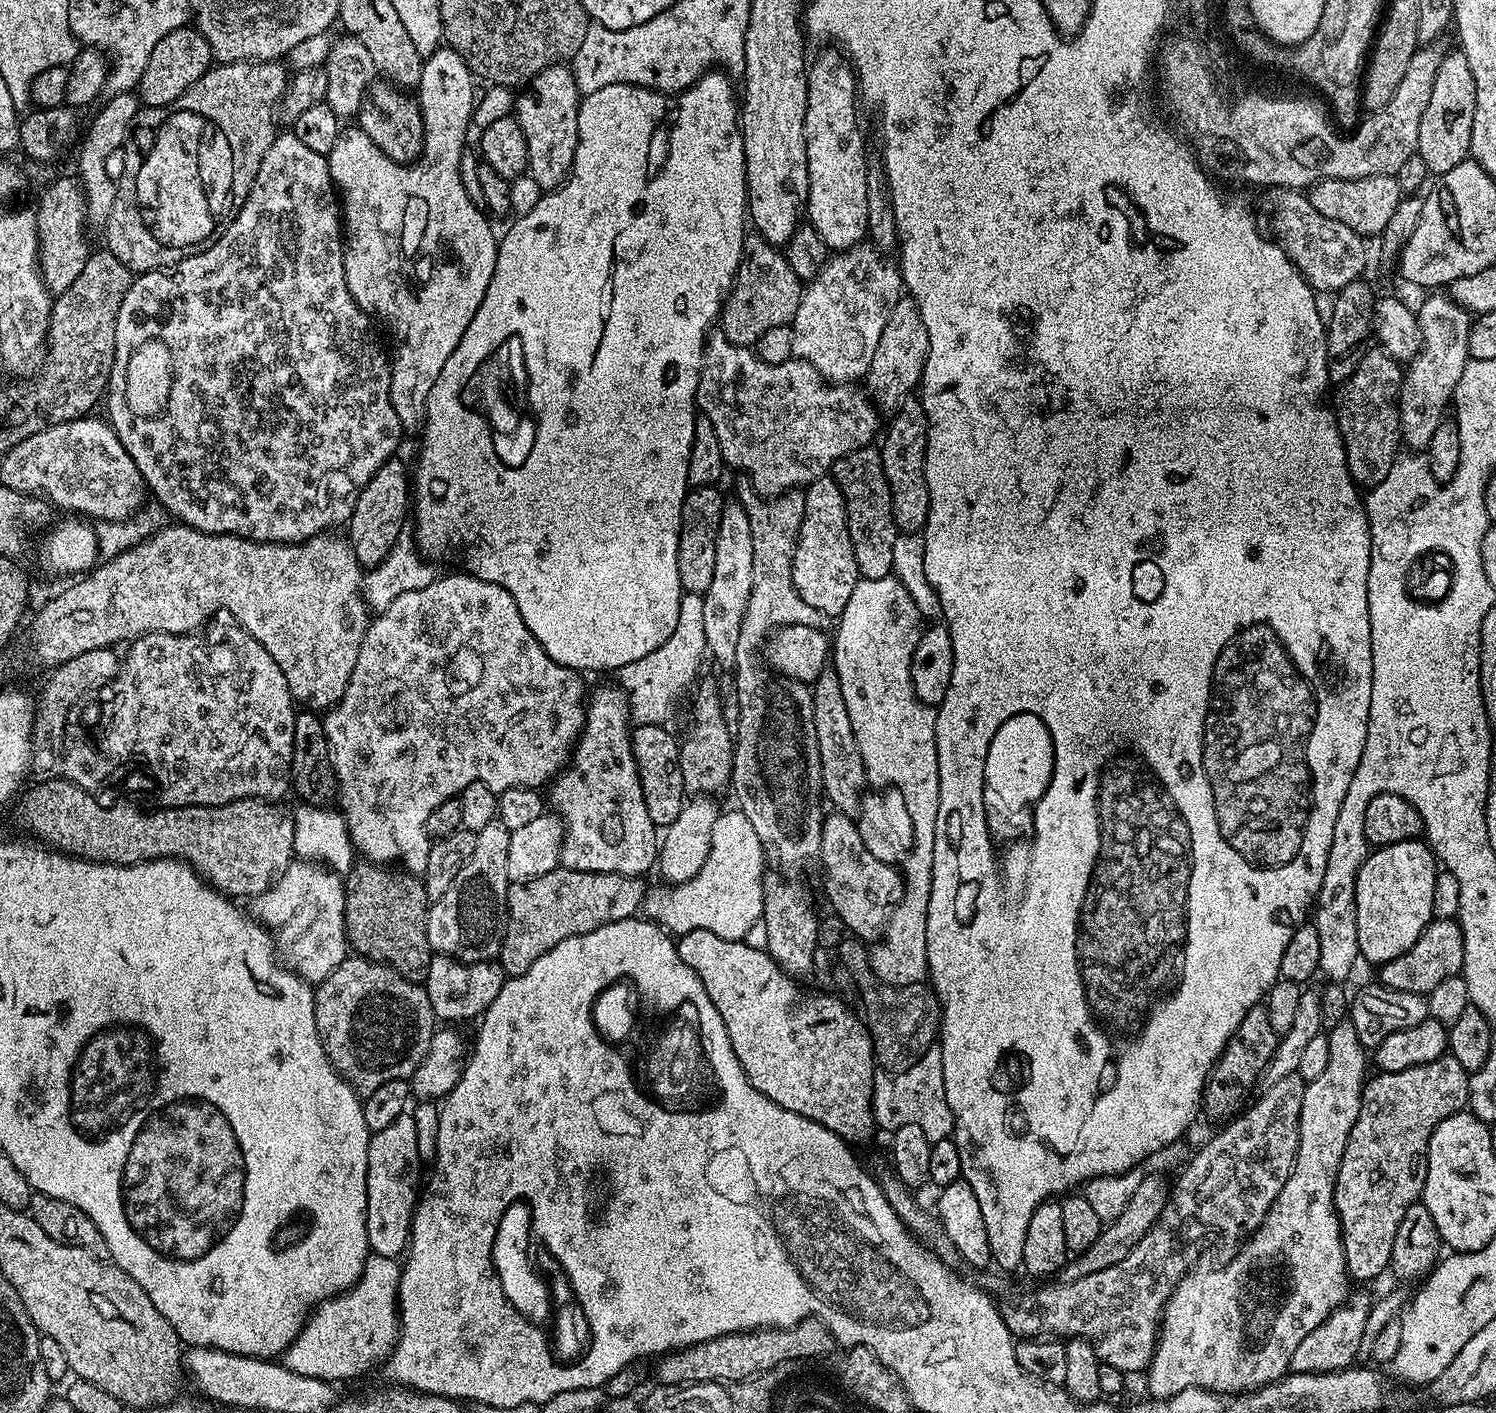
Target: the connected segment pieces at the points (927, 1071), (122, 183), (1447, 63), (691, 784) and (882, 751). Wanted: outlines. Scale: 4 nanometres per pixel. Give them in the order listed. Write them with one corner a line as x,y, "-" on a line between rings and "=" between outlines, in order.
933,1046
910,1066
905,1072
891,1073
877,1071
872,1087
872,1116
876,1119
876,1128
885,1128
888,1134
895,1132
898,1126
919,1126
926,1138
933,1144
949,1139
953,1135
956,1119
947,1101
946,1086
942,1072
942,1050
=
127,143
121,149
120,159
122,166
120,174
116,176
116,186
114,194
113,209
107,219
107,226
102,230
102,236
106,240
106,250
114,254
118,262
129,268
134,274
142,272
155,272
157,270
167,270
184,261
188,257
183,250
171,249
162,246
153,236
149,226
144,222
144,215
141,214
140,203
138,202
137,180
138,173
141,170
141,162
144,154
132,145
=
1459,50
1449,51
1438,66
1438,74
1434,74
1434,86
1430,90
1430,102
1426,102
1426,110
1422,114
1422,122
1418,122
1418,146
1416,151
1426,162
1429,173
1442,174
1446,170
1454,170
1462,161
1470,156
1470,130
1474,130
1474,74
1470,74
1470,65
1466,62
1466,54
=
704,680
695,685
696,693
692,696
692,720
688,733
680,740
680,765
682,766
682,782
685,793
693,797
708,798
712,792
720,792
732,783
732,754
734,751
734,736
730,731
730,724
724,721
724,708
720,705
720,688
712,680
=
894,575
877,580
857,580
854,586
854,594
850,594
850,602
846,602
846,610
838,617
836,636
834,632
834,669
841,680
842,695
846,702
847,713
850,716
850,723
853,726
854,736
857,739
858,748
861,750
865,762
865,770
868,774
874,774
881,780
881,785
891,786
906,798
906,810
910,810
910,818
914,824
914,844
908,851
908,857
902,862
902,888
903,892
898,903
889,911
887,921
882,933
882,941
871,945
868,953
868,961
874,970
877,980
882,984
898,986
910,986
911,984
922,984
928,980
928,959
926,958
926,910
930,906
930,890
932,889
932,875
934,874
934,834
938,830
938,798
940,797
940,783
938,782
938,750
936,749
936,708
931,704
924,704
916,696
916,691
910,678
910,662
914,654
914,646
918,646
918,638
922,631
922,617
914,599
907,593
903,582
897,580

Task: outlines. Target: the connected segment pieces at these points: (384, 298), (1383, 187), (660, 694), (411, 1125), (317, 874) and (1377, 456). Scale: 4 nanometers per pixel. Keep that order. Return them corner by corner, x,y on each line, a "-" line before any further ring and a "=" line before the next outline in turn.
441,46
424,60
424,69
420,72
420,83
418,85
418,103
424,119
424,152
415,164
399,164
394,162
394,158
386,158
386,154
382,154
382,150
378,150
378,146
374,146
374,142
370,142
370,138
366,138
366,134
358,126
345,127
341,130
334,142
334,150
330,150
327,155
332,182
335,184
339,199
342,201
346,284
354,302
358,302
358,306
363,312
375,313
377,317
380,315
392,327
392,340
396,343
396,356
394,352
390,360
392,366
390,402
394,406
394,414
398,414
401,429
408,434
416,434
423,429
430,390
434,390
434,382
438,382
438,374
442,374
442,366
446,366
446,358
450,358
450,354
454,354
458,342
462,342
462,334
466,334
466,326
470,326
474,314
478,314
478,306
482,306
482,298
486,298
486,286
490,286
490,278
494,274
494,266
496,265
498,236
492,233
492,228
488,225
489,217
482,211
481,205
475,199
472,201
468,197
468,188
464,185
463,174
460,173
460,159
464,156
464,139
468,136
468,124
470,128
474,120
472,83
474,83
472,71
453,48
=
1386,175
1357,180
1320,180
1307,189
1306,195
1318,214
1334,218
1334,222
1342,222
1342,226
1350,226
1350,230
1365,238
1381,235
1390,218
1394,218
1394,210
1398,210
1402,198
1396,177
=
683,593
679,602
677,625
671,637
658,650
651,651
638,662
628,663
617,671
616,680
628,695
629,717
635,725
664,724
686,684
691,685
695,681
694,676
707,653
703,601
703,596
=
411,1111
403,1112
390,1126
371,1133
368,1141
368,1165
366,1166
366,1238
369,1249
378,1256
400,1258
405,1255
412,1235
412,1215
416,1213
418,1193
422,1188
420,1168
422,1161
418,1156
417,1127
=
303,858
293,859
276,883
262,894
251,897
250,904
251,915
272,933
283,963
309,984
319,984
348,959
350,945
344,929
344,881
333,869
=
1379,346
1369,347
1358,370
1339,385
1334,403
1336,424
1346,450
1346,466
1352,481
1361,489
1371,490
1390,474
1390,466
1402,448
1400,434
1400,387
1405,369
1401,361

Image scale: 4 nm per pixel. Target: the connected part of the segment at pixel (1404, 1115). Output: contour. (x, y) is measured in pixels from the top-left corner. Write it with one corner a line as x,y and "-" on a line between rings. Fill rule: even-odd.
1445,1054
1434,1062
1426,1062
1410,1070
1380,1072
1365,1083
1358,1118
1350,1130
1334,1186
1334,1206
1340,1219
1340,1230
1344,1233
1344,1257
1348,1275
1353,1281
1376,1280
1383,1272
1389,1271
1392,1262
1390,1250
1394,1250
1398,1222
1402,1222
1402,1214
1406,1214
1406,1210
1410,1210
1410,1206
1424,1194
1430,1134
1442,1118
1450,1118
1450,1114
1468,1108
1469,1075
1458,1058

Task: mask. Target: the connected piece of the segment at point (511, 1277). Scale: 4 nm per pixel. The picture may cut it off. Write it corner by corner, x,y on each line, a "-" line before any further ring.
524,1201
511,1203
503,1212
495,1230
492,1261
496,1273
499,1274
503,1292
512,1302
512,1306
518,1310
521,1317
529,1319
531,1323
542,1324
550,1312
550,1296
545,1284
537,1280
530,1266
528,1248
530,1242
532,1243
532,1233
532,1209

